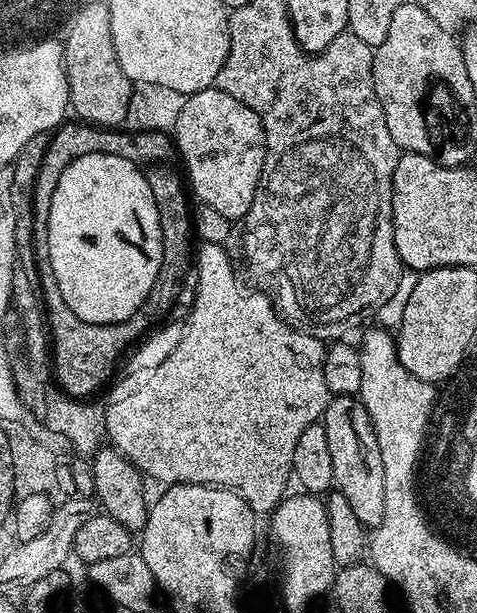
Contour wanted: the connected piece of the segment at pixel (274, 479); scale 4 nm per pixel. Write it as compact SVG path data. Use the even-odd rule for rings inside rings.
M202 243L197 246L198 285L193 286L194 301L188 309L190 311L190 322L185 322L183 338L180 339L176 349L164 360L164 363L147 372L139 380L143 381L131 393L126 393L119 401L114 401L110 406L108 404L105 406L106 441L113 448L119 449L151 482L153 482L152 480L163 481L163 486L166 487L171 485L216 485L240 494L255 515L262 515L262 513L263 515L269 515L281 503L282 498L287 496L286 484L291 484L294 472L292 454L296 452L296 443L299 441L301 433L304 432L304 427L315 424L321 418L323 411L326 410L326 404L330 402L332 394L328 389L328 383L324 379L327 346L324 344L323 338L296 329L293 325L287 325L278 316L277 309L274 308L265 292L241 285L238 282L237 275L234 274L234 265L230 262L230 257L225 253L226 251L221 245Z

